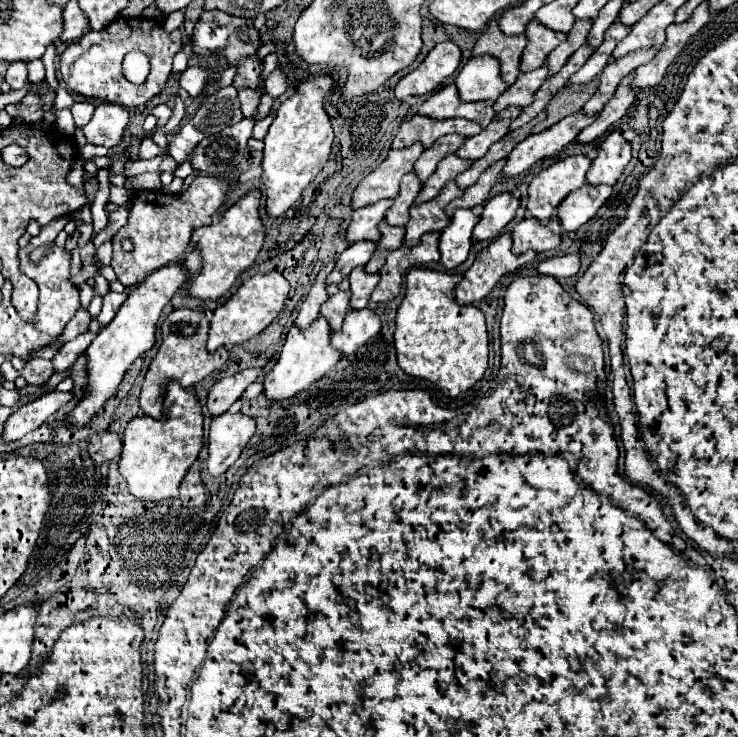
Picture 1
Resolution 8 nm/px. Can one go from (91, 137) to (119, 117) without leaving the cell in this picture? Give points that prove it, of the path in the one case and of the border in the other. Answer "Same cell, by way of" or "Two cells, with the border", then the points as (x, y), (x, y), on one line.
Same cell, by way of (101, 122)

